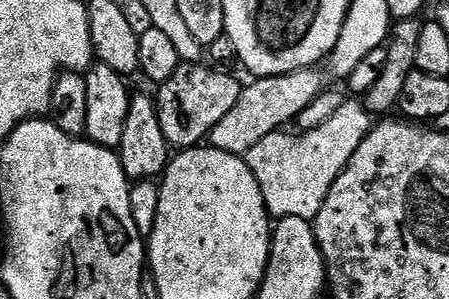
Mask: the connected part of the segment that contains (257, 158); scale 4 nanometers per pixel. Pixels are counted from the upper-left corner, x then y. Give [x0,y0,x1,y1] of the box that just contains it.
[246,99,373,222]

